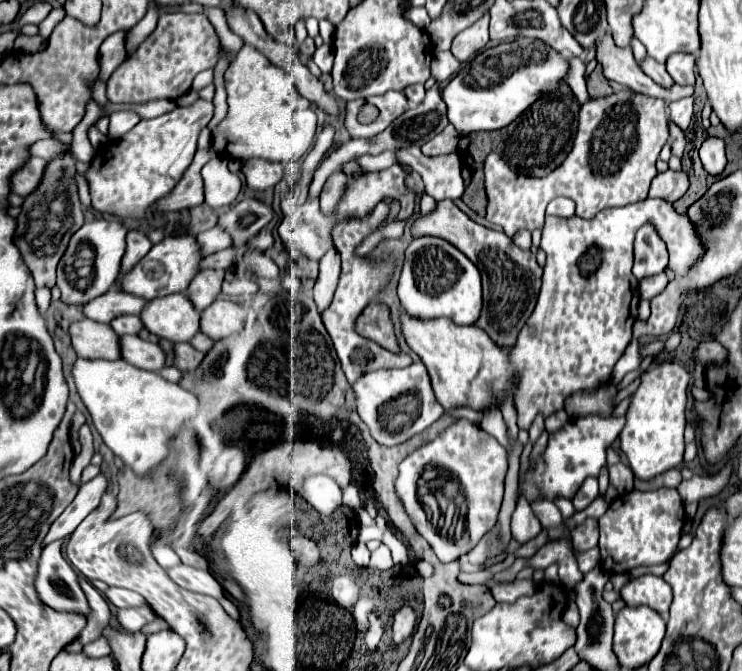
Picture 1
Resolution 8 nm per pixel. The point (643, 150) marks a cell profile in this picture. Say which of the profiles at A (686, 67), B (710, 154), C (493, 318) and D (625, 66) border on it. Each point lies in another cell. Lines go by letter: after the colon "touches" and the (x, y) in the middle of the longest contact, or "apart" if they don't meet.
A: apart
B: apart
C: touches (504, 233)
D: touches (647, 95)

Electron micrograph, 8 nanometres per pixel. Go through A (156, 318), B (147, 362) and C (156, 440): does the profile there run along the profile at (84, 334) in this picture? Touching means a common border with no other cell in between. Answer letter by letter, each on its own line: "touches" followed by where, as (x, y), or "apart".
A: apart
B: touches (119, 346)
C: touches (99, 359)

